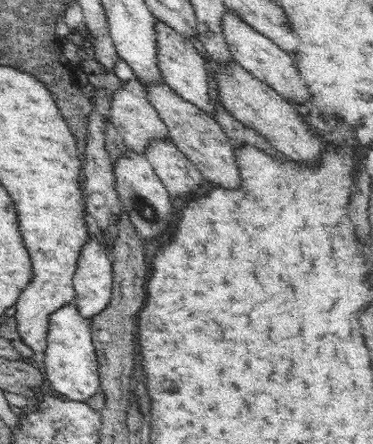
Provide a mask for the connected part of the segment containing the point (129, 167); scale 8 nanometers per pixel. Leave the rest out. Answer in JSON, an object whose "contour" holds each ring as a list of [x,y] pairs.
{"contour":[[[129,150],[122,152],[113,163],[113,170],[115,190],[119,195],[124,214],[130,217],[130,221],[136,227],[137,232],[146,239],[164,234],[166,226],[172,220],[172,208],[181,206],[181,203],[172,199],[146,156],[138,155]]]}

